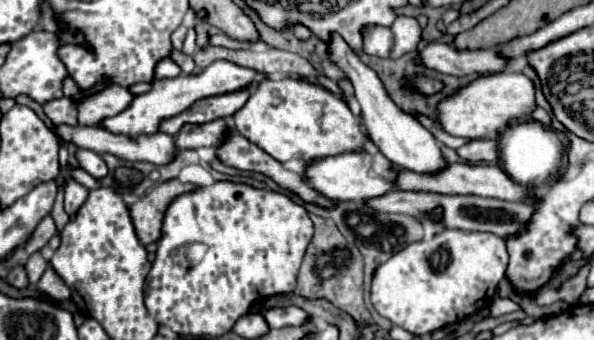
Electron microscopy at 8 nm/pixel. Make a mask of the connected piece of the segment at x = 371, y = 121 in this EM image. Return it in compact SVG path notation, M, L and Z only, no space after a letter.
M339 34L333 36L329 44L329 52L331 52L329 58L337 62L345 72L345 76L351 80L355 88L355 98L361 104L361 114L367 126L367 134L377 144L381 154L387 160L391 160L395 166L405 166L405 170L413 170L415 174L429 174L429 170L445 170L447 160L443 158L439 142L433 138L433 134L427 128L423 128L415 120L415 116L395 106L395 102L385 94L379 76L359 60L359 56L345 44L345 40Z

